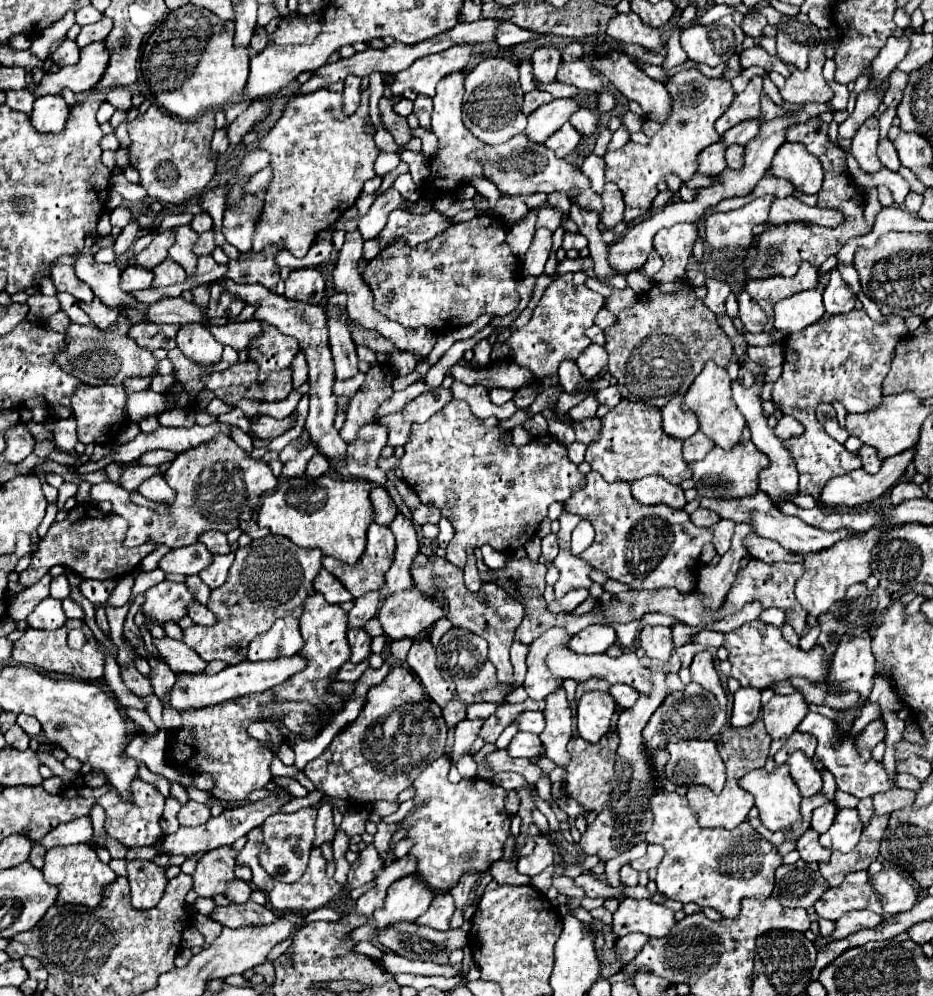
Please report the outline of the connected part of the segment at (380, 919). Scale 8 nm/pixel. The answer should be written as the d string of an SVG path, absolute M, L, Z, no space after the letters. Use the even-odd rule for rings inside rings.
M412 876L394 882L388 888L388 896L384 900L384 908L372 914L378 930L394 922L414 922L420 914L424 914L434 898L434 892L424 884L416 882Z

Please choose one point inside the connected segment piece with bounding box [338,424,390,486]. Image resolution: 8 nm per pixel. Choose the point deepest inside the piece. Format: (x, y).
(363, 455)

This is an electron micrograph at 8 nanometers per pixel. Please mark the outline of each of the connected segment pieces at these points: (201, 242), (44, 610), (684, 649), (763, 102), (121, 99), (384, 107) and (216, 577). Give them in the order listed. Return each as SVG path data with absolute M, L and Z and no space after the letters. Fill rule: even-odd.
M210 230L210 232L204 232L204 234L200 234L198 242L194 244L194 254L196 254L196 256L212 254L212 250L214 250L214 248L216 248L216 244L214 244L214 232Z
M48 596L44 598L34 610L32 614L26 618L30 628L36 630L56 630L66 622L66 614L62 610L62 602Z
M686 644L686 646L680 646L680 648L676 650L676 654L678 654L682 666L688 668L690 662L692 662L692 658L694 658L694 654L700 652L700 650L704 650L704 648L702 648L702 646L696 646L696 644Z
M762 92L762 96L760 96L760 106L762 110L762 114L760 114L760 119L763 122L768 122L773 120L774 117L778 115L784 114L794 114L794 112L790 112L790 110L784 110L781 107L777 106Z
M120 88L120 90L110 90L108 98L106 98L116 110L124 110L128 112L132 108L132 94L128 88Z
M388 98L380 100L380 112L382 112L382 122L388 128L388 132L394 136L396 144L398 146L406 146L412 140L412 128L408 126L406 118L398 116L392 110L392 100L388 100Z
M226 554L226 556L214 556L214 562L212 566L208 566L208 570L202 570L200 572L200 578L210 586L210 588L218 588L226 582L226 574L228 574L228 568L232 566L234 562L234 554Z

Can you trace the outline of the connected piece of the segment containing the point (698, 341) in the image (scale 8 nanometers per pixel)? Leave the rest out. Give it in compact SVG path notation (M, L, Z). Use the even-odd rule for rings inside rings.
M684 282L654 284L634 304L620 310L616 322L606 328L604 334L606 350L610 354L608 370L618 380L620 394L632 402L644 402L658 408L662 408L674 394L684 394L710 358L720 366L726 366L732 356L732 340L718 324L716 314L704 304L704 300L696 296L694 288Z

